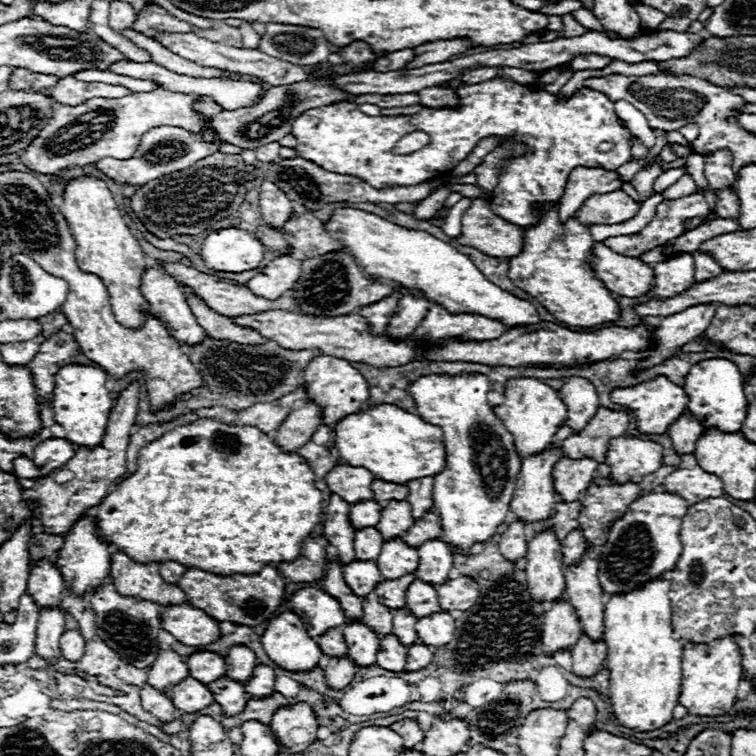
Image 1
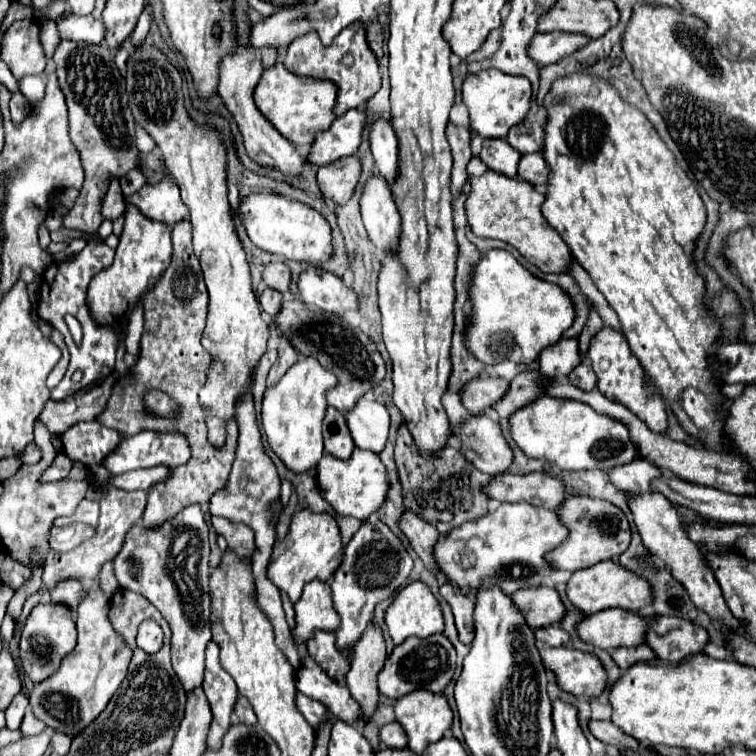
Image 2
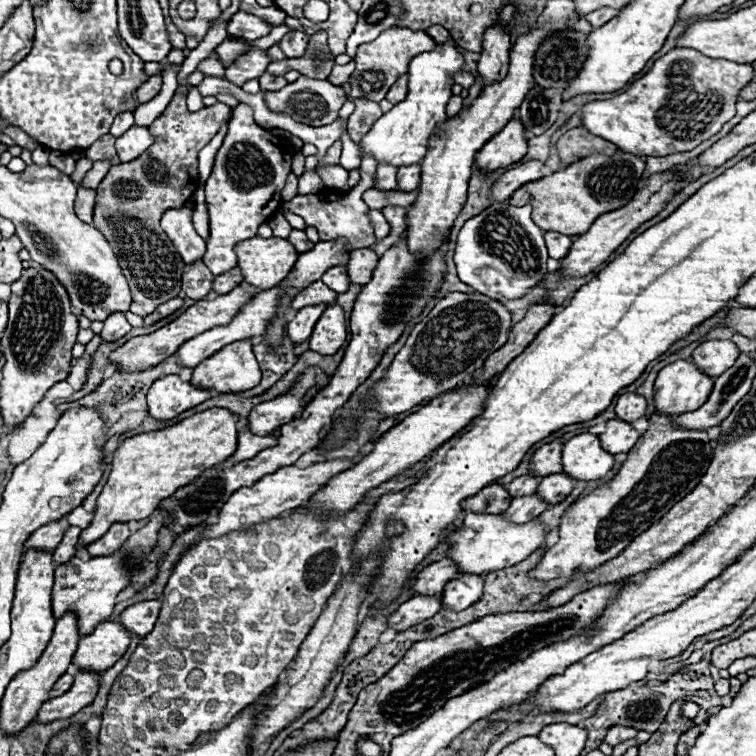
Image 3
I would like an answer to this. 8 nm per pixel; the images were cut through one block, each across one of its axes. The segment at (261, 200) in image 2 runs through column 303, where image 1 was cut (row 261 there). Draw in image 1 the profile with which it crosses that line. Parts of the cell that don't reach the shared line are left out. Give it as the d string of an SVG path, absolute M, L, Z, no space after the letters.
M224 228L206 236L202 260L206 268L218 272L246 272L260 266L266 250L256 236L246 230Z

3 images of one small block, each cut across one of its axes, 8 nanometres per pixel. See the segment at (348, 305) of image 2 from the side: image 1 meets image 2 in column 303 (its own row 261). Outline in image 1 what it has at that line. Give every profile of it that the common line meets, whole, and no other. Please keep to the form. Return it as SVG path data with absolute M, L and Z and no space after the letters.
M286 254L272 260L254 278L250 278L246 282L246 288L250 288L250 292L266 300L276 300L296 284L298 276L300 276L300 262Z

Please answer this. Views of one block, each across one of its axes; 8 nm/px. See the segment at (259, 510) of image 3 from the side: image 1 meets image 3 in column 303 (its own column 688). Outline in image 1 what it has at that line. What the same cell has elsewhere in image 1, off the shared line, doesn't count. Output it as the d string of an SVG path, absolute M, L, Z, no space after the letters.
M700 466L676 468L664 480L664 490L682 496L690 506L706 498L718 498L724 494L722 480L714 474L704 472Z

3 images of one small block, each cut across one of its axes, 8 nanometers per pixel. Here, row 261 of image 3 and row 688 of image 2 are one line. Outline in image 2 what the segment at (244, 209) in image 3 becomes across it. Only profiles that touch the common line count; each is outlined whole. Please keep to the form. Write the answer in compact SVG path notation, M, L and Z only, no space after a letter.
M212 640L206 646L206 678L202 684L214 714L210 734L208 734L208 750L218 750L222 742L222 734L230 730L234 706L238 700L236 684L230 678L230 674L220 666L218 654L220 654L220 646Z

